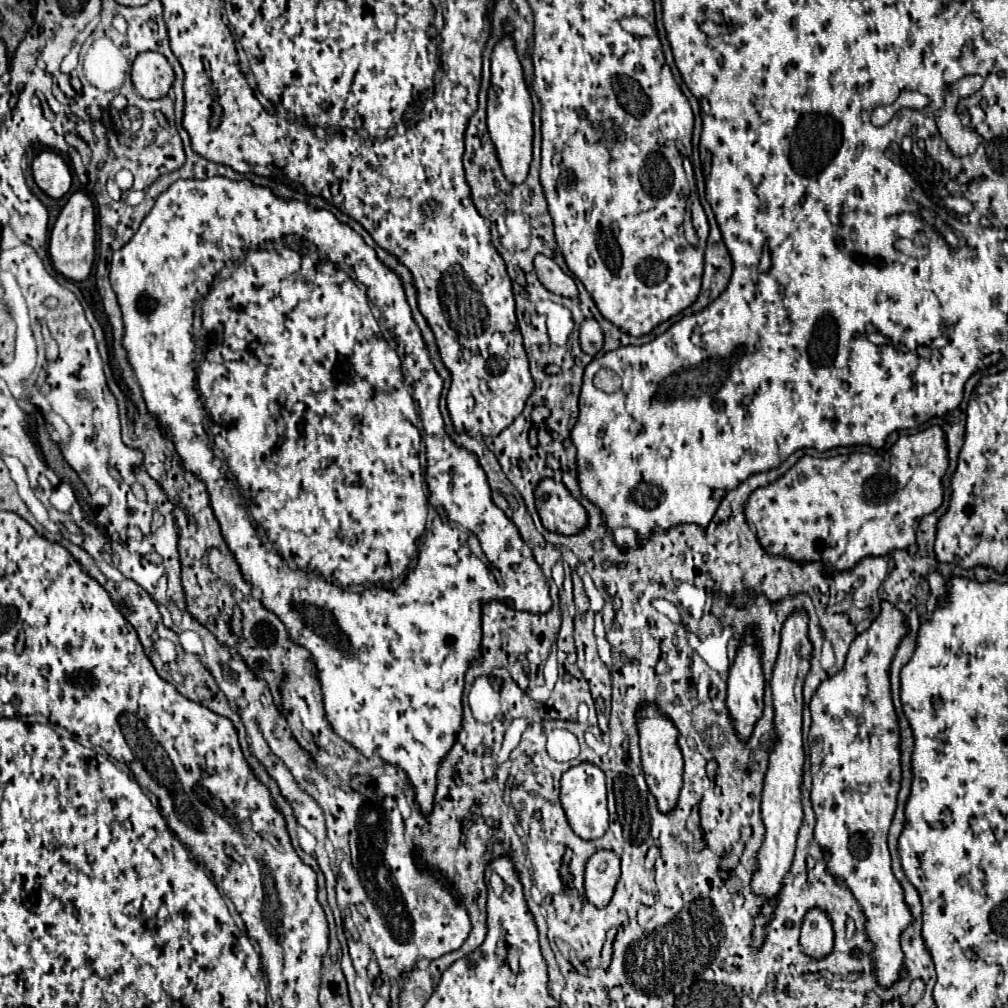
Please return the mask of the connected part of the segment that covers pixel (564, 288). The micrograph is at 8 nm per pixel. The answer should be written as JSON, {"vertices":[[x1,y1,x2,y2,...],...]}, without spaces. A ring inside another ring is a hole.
{"vertices":[[538,254,534,258,534,268,536,268,536,274,538,274,538,280,554,294,560,294,560,296,570,296,570,298,576,298,578,290,576,290,576,284,574,280,564,274,560,270,560,266,548,258,548,256,542,256]]}

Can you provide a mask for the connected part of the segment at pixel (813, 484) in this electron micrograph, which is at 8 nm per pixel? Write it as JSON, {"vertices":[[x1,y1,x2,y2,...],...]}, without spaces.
{"vertices":[[930,426,914,436,900,436,898,442,882,454,862,454,862,452,852,452,846,456,834,456,834,458,812,458,812,456,802,456,782,478,778,478,776,482,756,490,752,494,752,498,748,500,748,522,752,522,752,526,756,528,758,540,764,546,764,550,768,550,770,554,784,554,788,558,794,558,798,562,802,560,824,560,828,562,834,570,850,570,858,560,862,560,864,556,882,556,888,554,896,548,908,548,912,542,916,542,916,528,922,520,922,516,934,512,940,504,942,504,942,474,948,466,948,458,946,458,946,446,944,446,944,432,938,426]]}

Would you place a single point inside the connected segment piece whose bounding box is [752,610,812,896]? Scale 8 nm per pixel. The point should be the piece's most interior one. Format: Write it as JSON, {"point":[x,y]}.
{"point":[781,808]}

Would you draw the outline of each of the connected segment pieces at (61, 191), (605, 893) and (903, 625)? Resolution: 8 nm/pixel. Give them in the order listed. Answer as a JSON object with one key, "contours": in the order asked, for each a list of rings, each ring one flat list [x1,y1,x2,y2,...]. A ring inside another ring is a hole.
{"contours":[[[42,152,32,162,32,170,34,170,34,180,40,186,40,190,44,190,52,198,64,196,72,184,70,170,66,162,62,160,62,156,56,152]],[[598,850,586,862,586,898,594,906,602,908,610,902,616,882,620,880,620,858,612,850]],[[882,600,880,604,880,614,878,618,870,624,868,630,860,632,854,642,850,644,850,650,848,650,848,656,846,656,846,662,844,662,844,668,834,674,832,678,826,678,816,694,812,696,809,704,811,713,811,727,808,734,808,742,810,742,810,764,812,764,812,808,816,812,816,828,814,828,814,838,816,842,822,846,822,850,830,856,826,856,828,860,828,872,836,874,836,878,840,878,850,890,852,894,856,896,856,900,860,902,864,914,866,914,866,930,868,930,868,936,870,940,874,942,876,950,874,950,874,962,876,962,876,976,880,980,882,986,892,986,898,978,900,978,900,972,902,972,902,950,900,950,900,934,902,930,912,922,912,916,910,916,910,910,908,906,904,904,904,892,902,892,902,886,898,884,898,880,894,878,892,874,892,866,890,866,890,852,888,852,888,844,886,844,886,836,888,836,888,828,890,828,890,822,892,822,892,816,894,816,894,810,896,810,896,796,898,796,898,790,900,790,900,778,902,778,902,770,900,770,900,726,898,726,898,716,896,716,896,710,894,710,894,704,892,704,892,696,890,696,890,664,894,660,894,654,902,642,902,638,908,634,908,622,906,622,906,616,902,610,898,610,894,604]]]}

